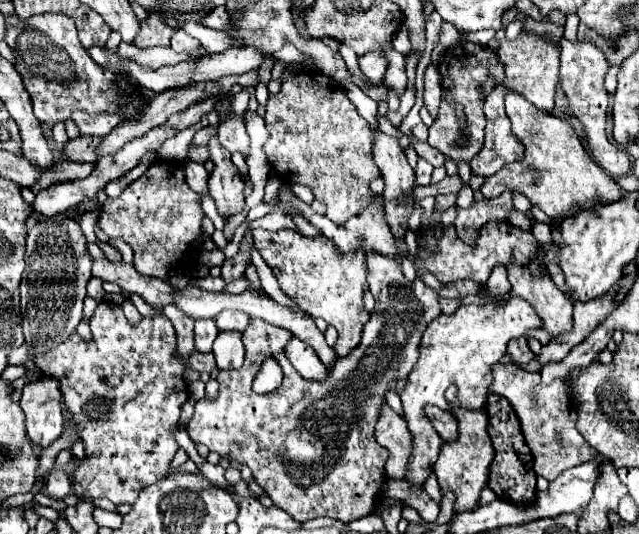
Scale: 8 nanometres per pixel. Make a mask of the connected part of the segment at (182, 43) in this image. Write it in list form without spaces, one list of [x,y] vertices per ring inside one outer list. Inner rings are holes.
[[[176,31],[176,35],[172,37],[172,49],[178,51],[178,53],[186,51],[194,59],[200,57],[200,53],[198,53],[198,49],[200,49],[198,39],[194,39],[194,37],[190,37],[188,33],[182,33],[182,31]]]

